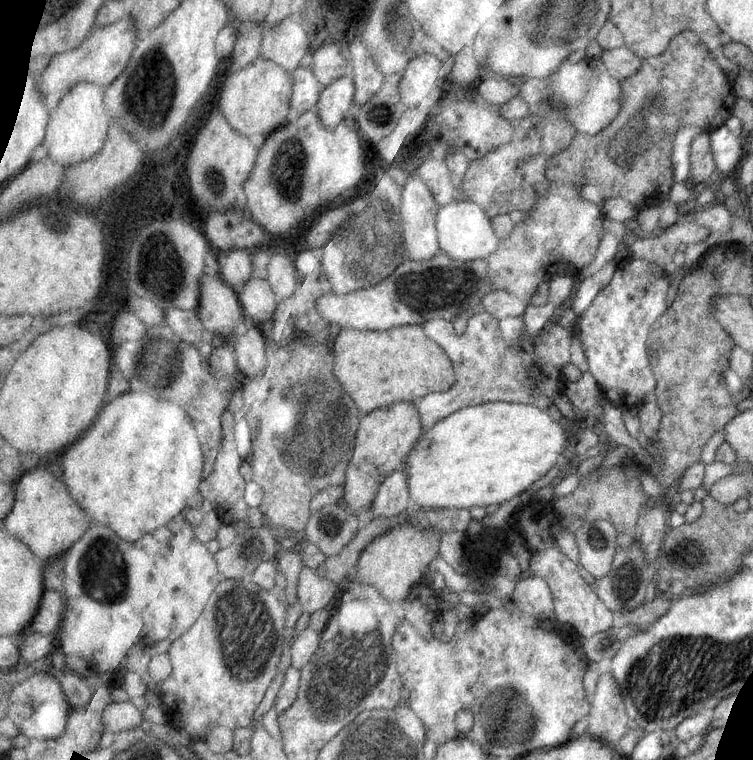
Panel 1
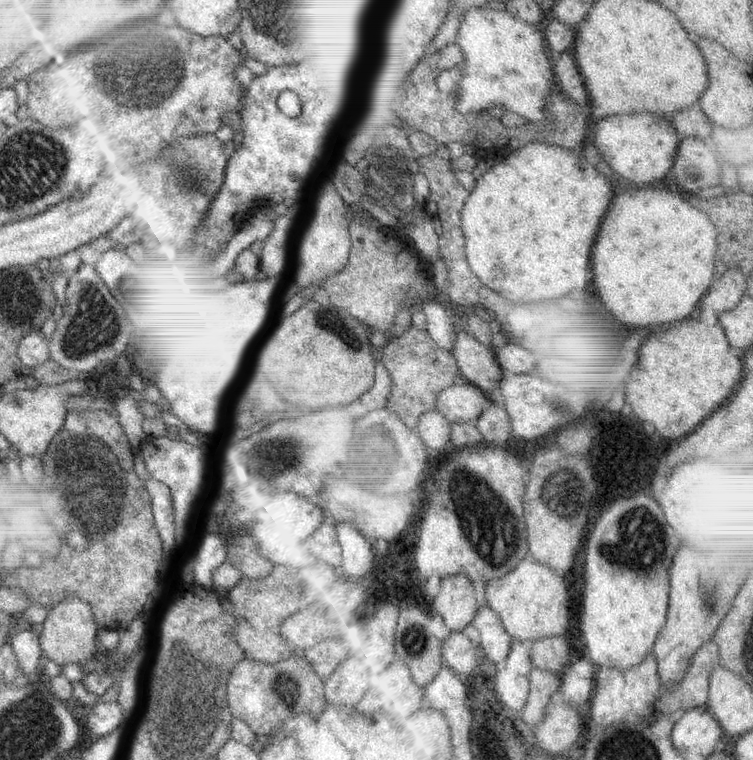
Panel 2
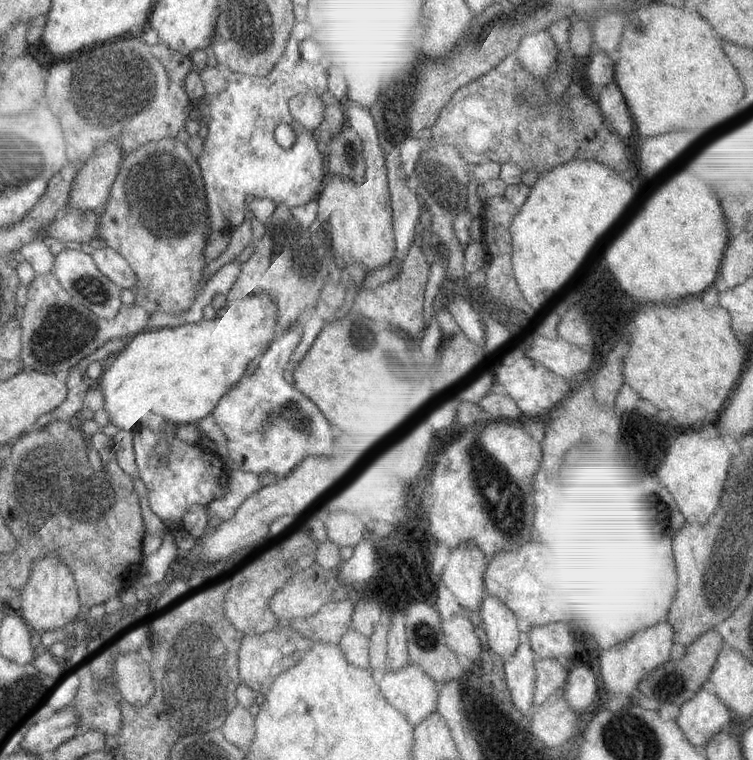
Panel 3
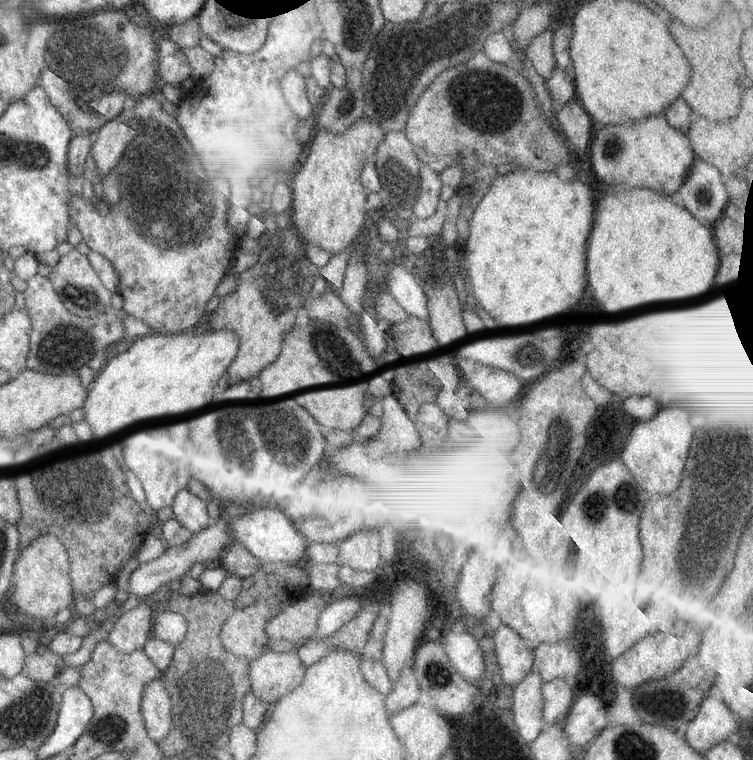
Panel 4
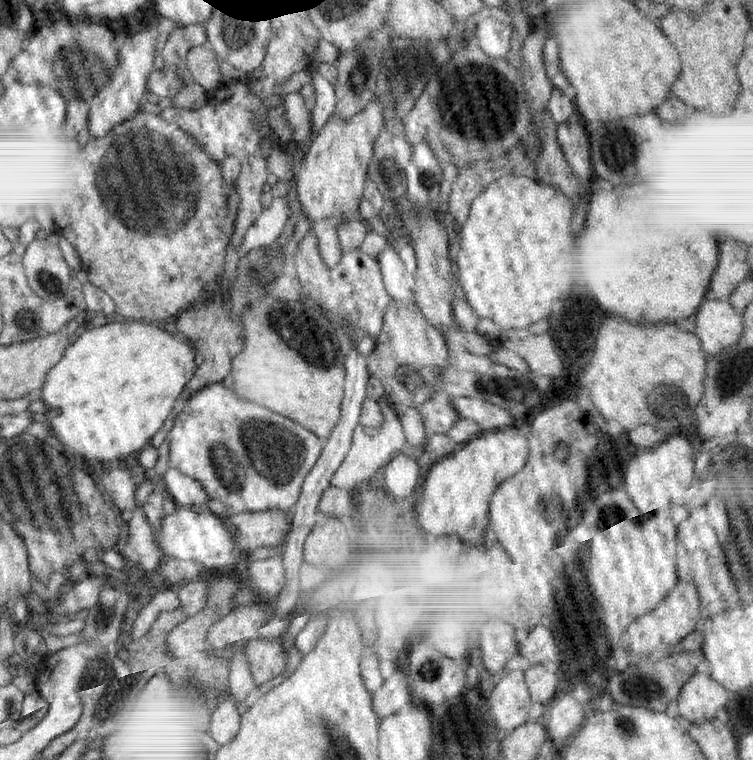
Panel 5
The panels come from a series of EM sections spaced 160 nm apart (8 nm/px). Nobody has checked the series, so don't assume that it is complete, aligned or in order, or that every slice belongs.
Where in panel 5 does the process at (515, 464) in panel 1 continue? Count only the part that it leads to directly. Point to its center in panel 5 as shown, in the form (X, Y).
(114, 389)

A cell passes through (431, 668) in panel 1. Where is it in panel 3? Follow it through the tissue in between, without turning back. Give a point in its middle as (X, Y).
(124, 91)

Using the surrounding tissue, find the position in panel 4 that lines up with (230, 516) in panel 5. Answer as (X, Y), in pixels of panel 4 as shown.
(263, 509)

